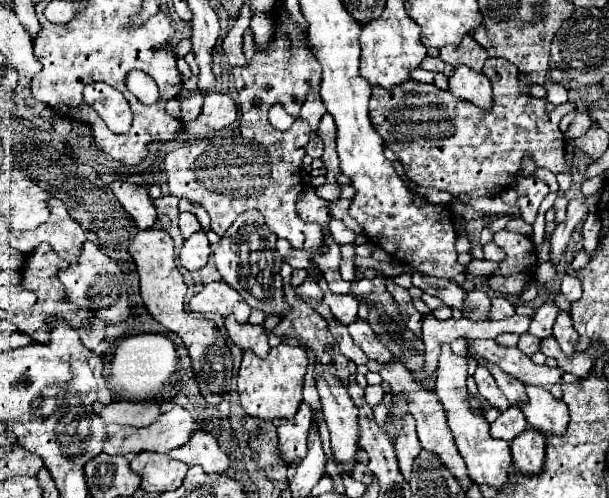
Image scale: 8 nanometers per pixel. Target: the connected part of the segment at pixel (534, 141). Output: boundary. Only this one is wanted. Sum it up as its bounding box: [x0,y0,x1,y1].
[370,58,576,198]

